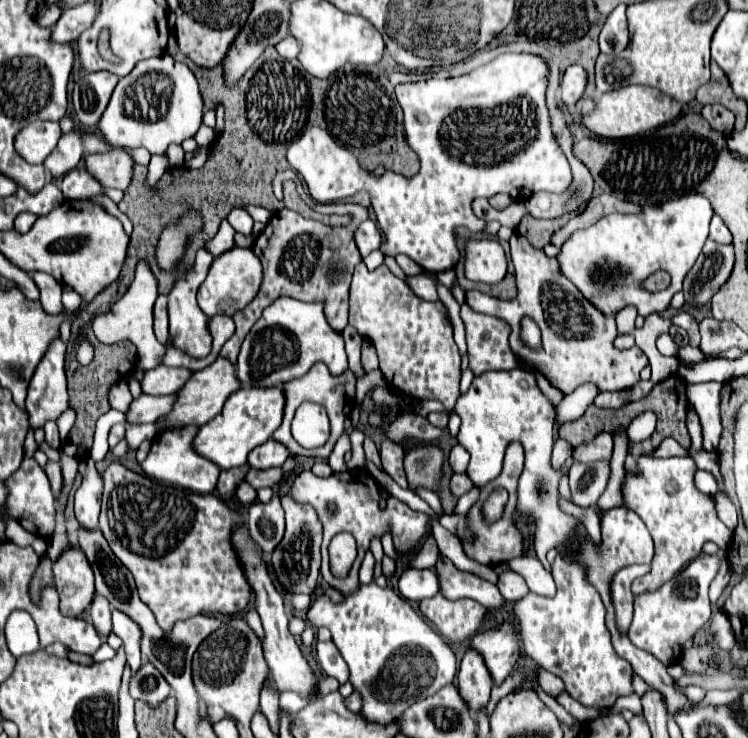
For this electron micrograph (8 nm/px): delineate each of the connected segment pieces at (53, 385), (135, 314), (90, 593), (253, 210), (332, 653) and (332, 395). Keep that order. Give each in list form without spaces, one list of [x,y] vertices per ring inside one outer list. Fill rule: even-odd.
[[[62,337],[50,341],[40,365],[28,387],[26,409],[30,415],[30,427],[44,427],[46,421],[56,421],[62,411],[68,409],[66,373],[64,373],[66,343]]]
[[[140,259],[138,265],[136,265],[134,281],[128,287],[128,291],[116,303],[112,303],[110,311],[98,315],[92,321],[92,331],[94,331],[94,335],[96,335],[96,339],[100,343],[112,345],[112,343],[118,343],[118,341],[124,341],[124,339],[132,341],[136,345],[136,349],[138,349],[136,367],[140,367],[140,369],[158,367],[162,351],[164,351],[164,345],[158,343],[158,339],[156,339],[156,335],[152,331],[152,307],[154,307],[156,297],[158,297],[158,279],[152,273],[148,261]]]
[[[72,547],[60,555],[54,569],[54,585],[60,595],[60,611],[68,617],[80,617],[96,595],[94,573],[86,555],[78,547]]]
[[[242,205],[240,209],[244,209],[244,211],[248,211],[250,215],[252,215],[252,219],[254,221],[260,221],[260,223],[266,223],[268,219],[270,219],[270,211],[266,211],[264,207],[258,207],[258,205]]]
[[[332,641],[326,643],[316,643],[316,657],[320,663],[320,669],[328,675],[334,677],[338,683],[346,683],[348,681],[348,667],[342,659],[342,655],[338,655],[338,649]]]
[[[316,363],[306,375],[298,377],[298,379],[292,379],[290,383],[284,383],[282,385],[282,391],[284,391],[284,397],[286,397],[286,407],[284,407],[284,419],[282,419],[282,425],[274,431],[272,439],[280,441],[282,445],[288,447],[290,453],[294,455],[306,455],[306,457],[320,457],[320,459],[328,459],[332,449],[334,449],[334,443],[336,439],[342,435],[344,431],[344,421],[346,421],[346,415],[352,411],[352,403],[354,403],[354,389],[356,389],[356,377],[352,375],[352,371],[348,369],[346,373],[342,373],[340,377],[332,377],[328,367],[324,363]],[[304,401],[312,401],[312,403],[320,403],[326,407],[328,411],[328,417],[330,417],[330,427],[332,427],[332,435],[328,439],[328,443],[324,447],[318,447],[318,449],[304,449],[300,447],[294,437],[290,435],[290,421],[294,417],[294,411],[298,409],[300,403]]]

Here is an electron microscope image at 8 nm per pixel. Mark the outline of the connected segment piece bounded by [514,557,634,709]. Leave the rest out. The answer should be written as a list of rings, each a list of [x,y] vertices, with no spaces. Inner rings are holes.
[[[556,557],[552,563],[552,575],[556,581],[554,597],[546,599],[528,593],[524,599],[514,603],[514,619],[518,625],[522,651],[536,661],[538,667],[560,677],[570,697],[580,701],[584,707],[608,709],[618,697],[634,693],[634,671],[630,663],[618,657],[612,649],[610,633],[604,623],[606,607],[602,607],[602,599],[598,599],[594,587],[586,583],[582,567]]]

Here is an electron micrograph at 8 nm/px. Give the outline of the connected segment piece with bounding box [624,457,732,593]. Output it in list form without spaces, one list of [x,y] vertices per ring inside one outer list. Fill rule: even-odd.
[[[640,457],[638,459],[640,475],[630,475],[624,485],[624,507],[630,507],[640,515],[646,523],[652,539],[654,539],[654,559],[652,571],[644,575],[640,581],[632,583],[634,593],[654,591],[668,579],[672,579],[684,565],[688,565],[694,557],[700,555],[702,545],[706,541],[714,541],[720,549],[726,549],[732,541],[732,531],[718,519],[714,511],[714,501],[702,495],[694,487],[696,463],[688,457]]]

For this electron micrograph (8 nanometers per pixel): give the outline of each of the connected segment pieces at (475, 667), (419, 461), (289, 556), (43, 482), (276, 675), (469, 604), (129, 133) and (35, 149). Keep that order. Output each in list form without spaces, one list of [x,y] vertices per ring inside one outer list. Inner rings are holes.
[[[466,651],[460,663],[458,689],[460,689],[460,697],[464,699],[464,703],[472,713],[486,707],[490,699],[492,679],[490,679],[490,673],[486,673],[482,657],[476,651]]]
[[[414,447],[406,453],[404,465],[408,473],[410,487],[422,485],[428,489],[438,489],[440,469],[444,453],[438,447]]]
[[[280,493],[280,501],[286,511],[286,535],[282,543],[270,555],[272,567],[280,583],[284,583],[284,587],[288,587],[292,593],[312,593],[318,581],[318,573],[320,573],[322,523],[312,505],[300,505],[288,493]]]
[[[24,459],[20,469],[6,479],[6,489],[8,497],[4,501],[7,513],[20,521],[20,524],[28,532],[40,536],[34,522],[56,522],[56,499],[51,489],[49,479],[42,471],[42,467],[34,459]],[[19,514],[21,516],[19,517]]]
[[[238,527],[234,531],[234,547],[240,553],[240,559],[242,559],[242,565],[246,569],[248,581],[250,581],[254,593],[256,593],[256,611],[260,613],[260,619],[262,619],[262,625],[264,625],[264,631],[266,631],[264,657],[268,661],[268,667],[270,667],[270,673],[272,673],[272,679],[274,679],[278,691],[294,691],[302,697],[314,699],[320,677],[310,669],[308,661],[304,659],[304,655],[302,655],[302,651],[296,643],[296,639],[288,631],[288,613],[284,611],[284,599],[282,599],[282,595],[278,595],[276,587],[272,585],[272,579],[270,579],[268,569],[266,569],[266,559],[262,557],[260,549],[252,543],[246,527]]]
[[[438,591],[430,599],[420,601],[420,611],[424,617],[436,625],[442,637],[450,643],[458,643],[466,639],[466,633],[478,633],[488,617],[490,609],[472,599],[450,601]]]
[[[160,55],[150,59],[150,67],[144,67],[140,63],[134,67],[134,71],[130,71],[126,77],[120,79],[98,127],[102,131],[102,137],[114,147],[144,147],[150,151],[150,155],[164,155],[168,145],[172,143],[180,145],[184,139],[196,135],[196,131],[202,125],[202,115],[204,103],[194,73],[188,69],[188,65],[174,61],[170,55]]]
[[[32,121],[14,137],[14,151],[28,163],[38,165],[50,155],[62,131],[56,121]]]

